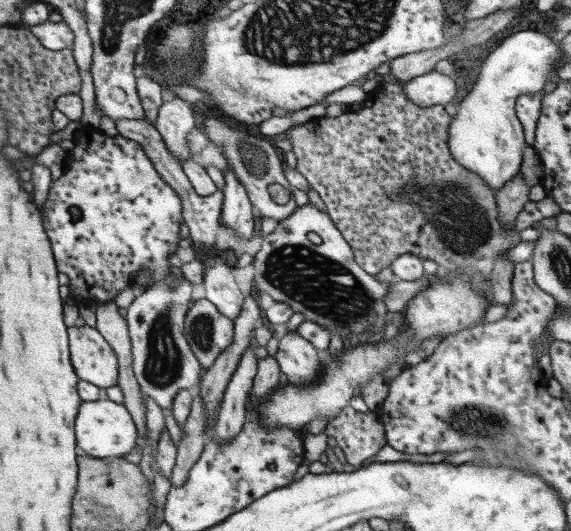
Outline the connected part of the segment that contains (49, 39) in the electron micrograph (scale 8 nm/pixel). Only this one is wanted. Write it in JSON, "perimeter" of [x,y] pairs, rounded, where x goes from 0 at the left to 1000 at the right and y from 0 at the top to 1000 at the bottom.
{"perimeter":[[[82,38],[72,47],[47,47],[46,51],[58,60],[67,77],[82,92],[109,96],[128,92],[128,87],[131,87],[130,55],[124,55],[124,49],[114,38],[103,43]]]}

